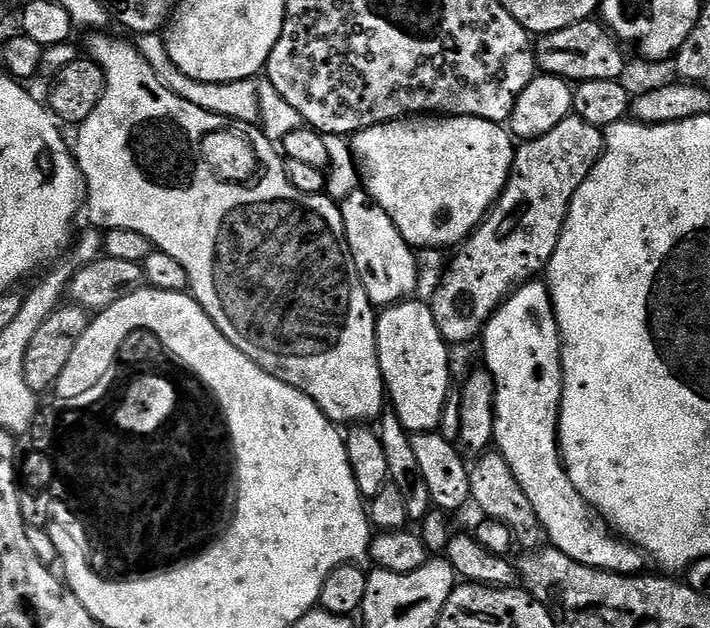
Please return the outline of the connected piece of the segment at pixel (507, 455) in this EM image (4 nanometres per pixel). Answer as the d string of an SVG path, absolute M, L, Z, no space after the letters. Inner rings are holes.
M525 282L519 285L484 325L483 340L483 367L496 383L494 444L509 464L523 493L530 498L534 514L539 518L551 547L574 558L574 562L582 566L600 568L603 572L617 572L623 576L637 575L641 571L641 549L617 536L605 524L600 513L584 501L568 477L564 460L560 457L560 403L564 389L564 367L560 361L560 327L547 283Z

